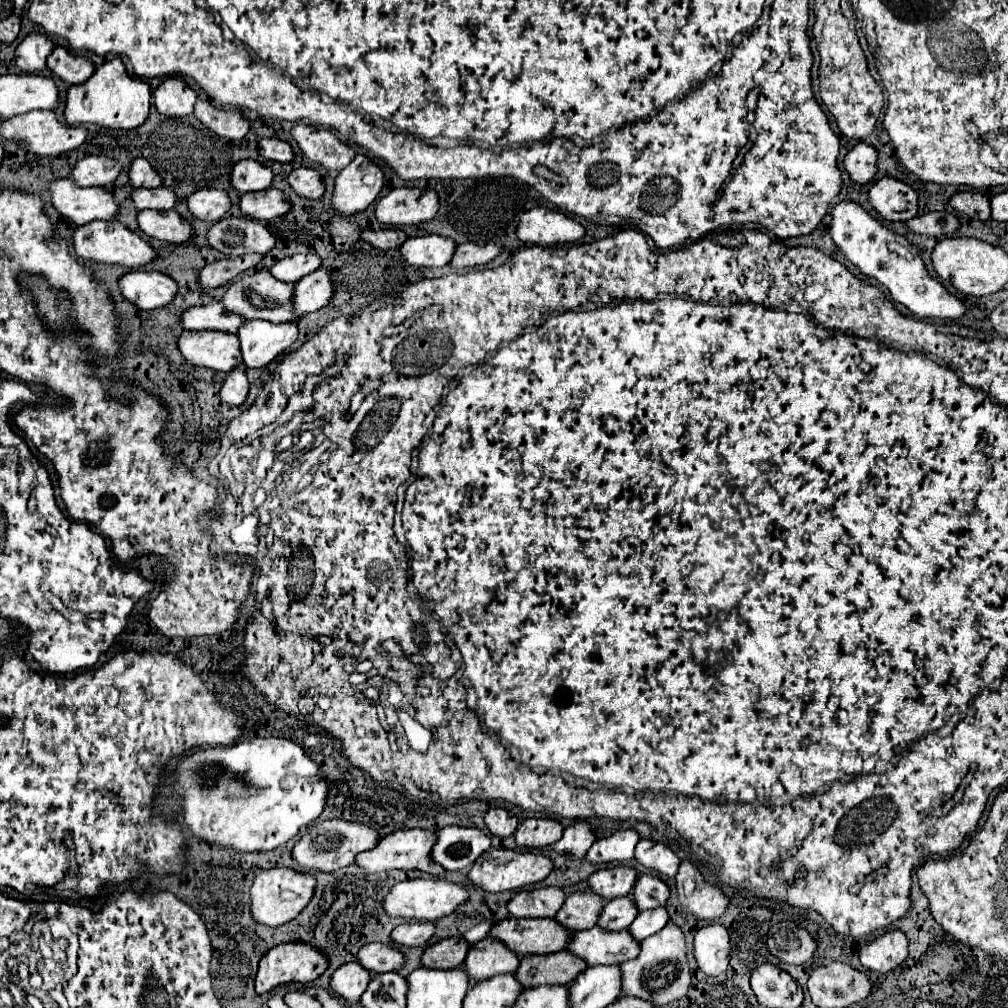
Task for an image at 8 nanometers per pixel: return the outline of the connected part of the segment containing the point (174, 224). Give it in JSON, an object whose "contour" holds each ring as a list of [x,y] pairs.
{"contour":[[[142,210],[138,214],[138,226],[150,236],[170,244],[184,244],[192,240],[194,228],[186,222],[176,210],[158,212],[158,210]]]}

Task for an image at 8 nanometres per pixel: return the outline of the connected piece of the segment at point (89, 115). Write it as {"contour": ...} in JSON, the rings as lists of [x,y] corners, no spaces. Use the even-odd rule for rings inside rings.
{"contour":[[[120,58],[104,62],[96,72],[78,86],[70,86],[66,100],[66,120],[72,126],[78,124],[98,124],[104,128],[136,128],[150,114],[150,84],[144,80],[134,80],[128,76]]]}

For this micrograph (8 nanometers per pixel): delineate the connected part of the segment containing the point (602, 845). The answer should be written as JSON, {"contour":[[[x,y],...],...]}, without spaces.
{"contour":[[[634,828],[618,830],[608,838],[600,838],[592,844],[586,858],[592,864],[610,864],[610,862],[628,862],[634,858],[634,848],[640,836]]]}

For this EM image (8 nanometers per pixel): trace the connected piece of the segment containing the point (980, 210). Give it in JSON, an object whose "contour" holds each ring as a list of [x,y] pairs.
{"contour":[[[958,192],[950,198],[950,206],[966,214],[968,218],[978,218],[978,220],[988,220],[990,218],[990,198],[978,192]]]}

